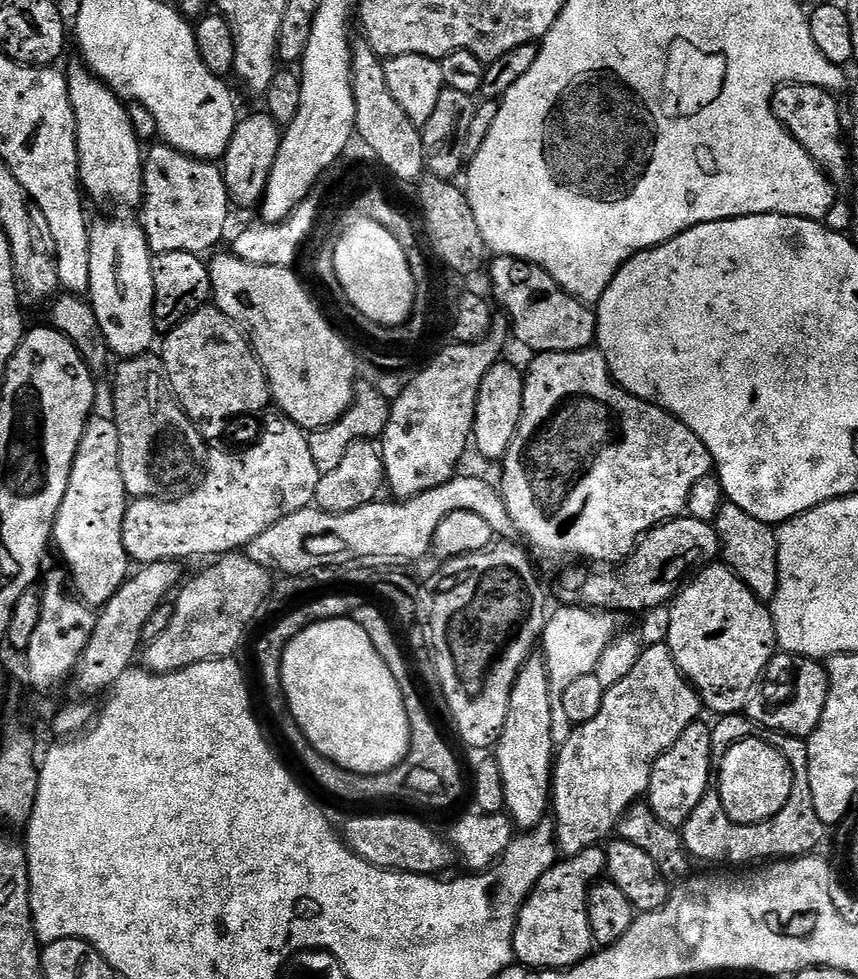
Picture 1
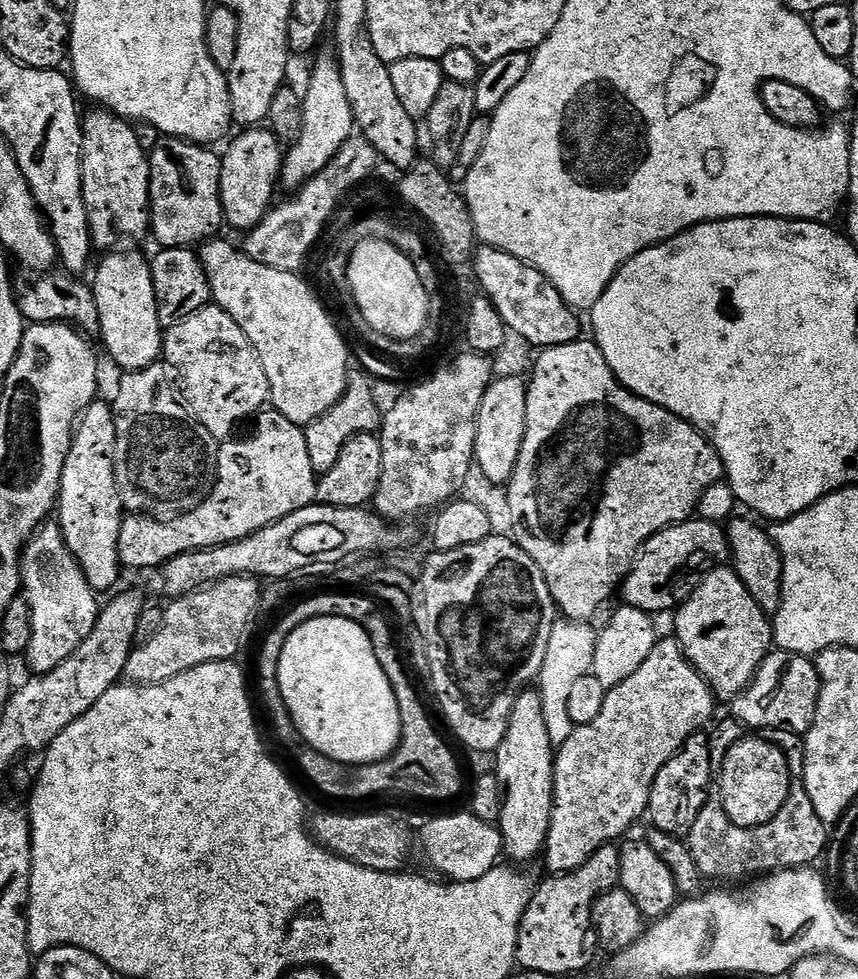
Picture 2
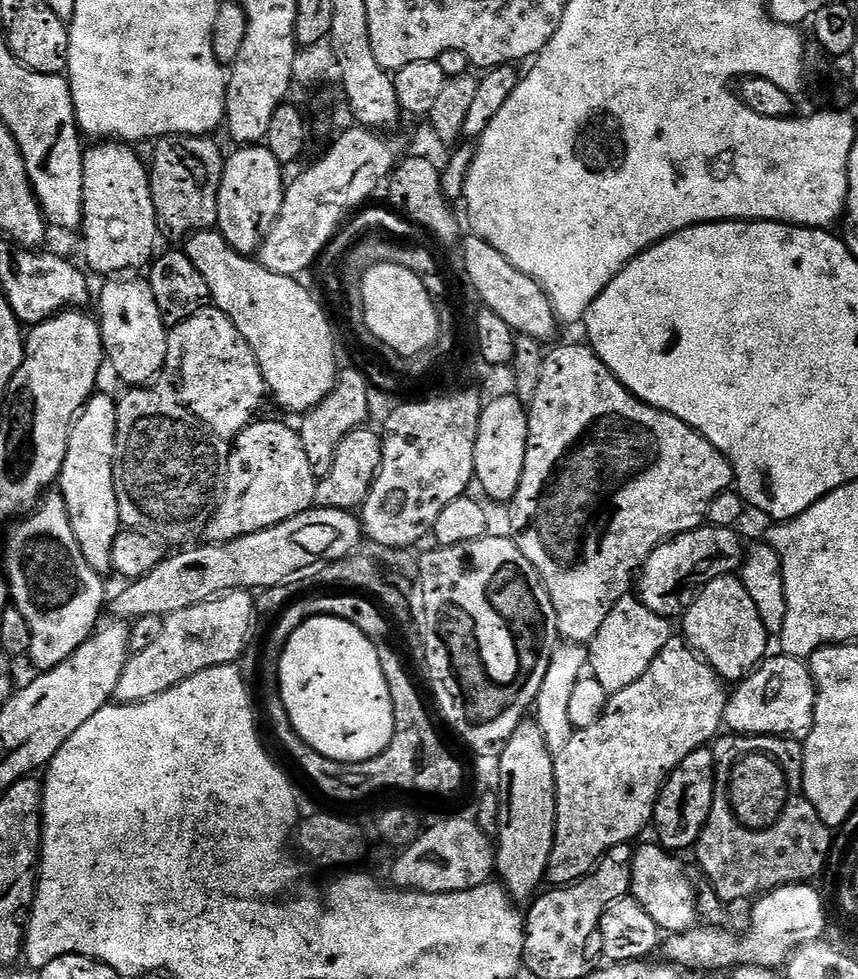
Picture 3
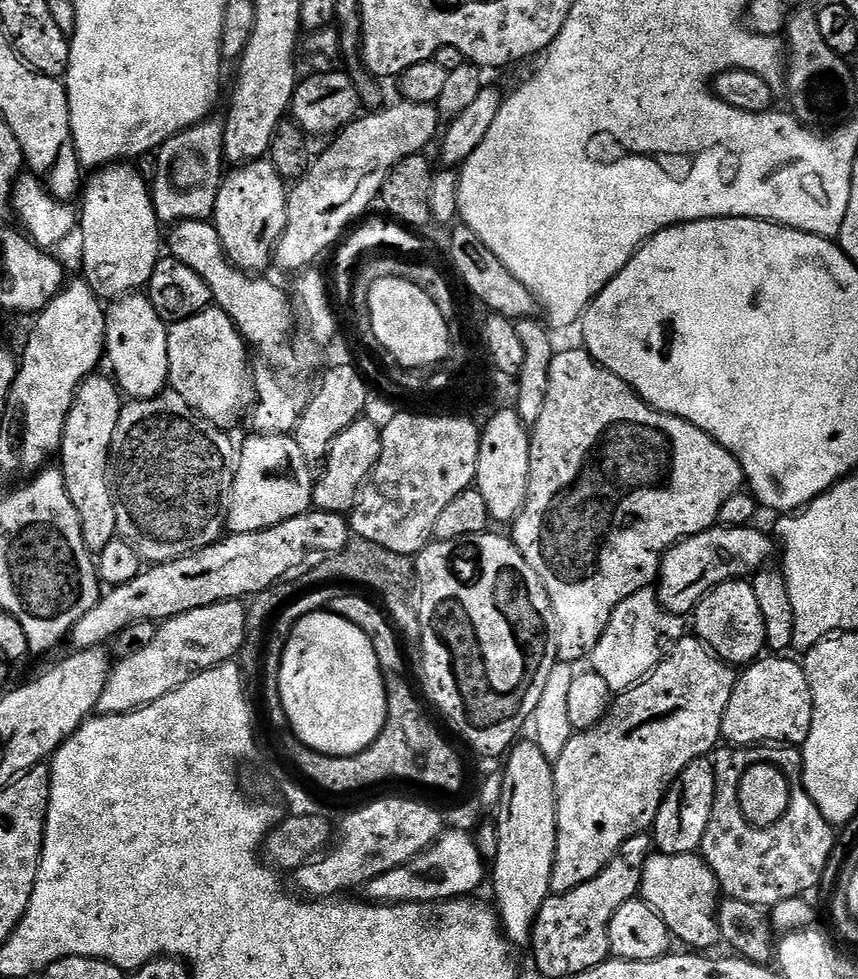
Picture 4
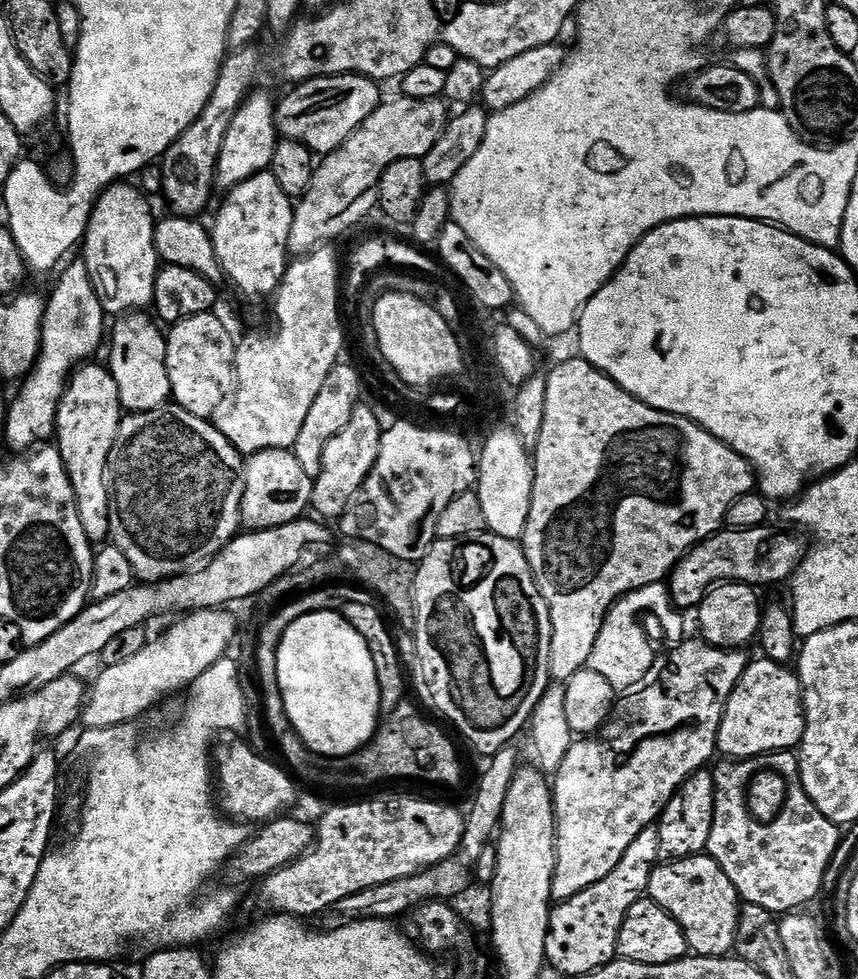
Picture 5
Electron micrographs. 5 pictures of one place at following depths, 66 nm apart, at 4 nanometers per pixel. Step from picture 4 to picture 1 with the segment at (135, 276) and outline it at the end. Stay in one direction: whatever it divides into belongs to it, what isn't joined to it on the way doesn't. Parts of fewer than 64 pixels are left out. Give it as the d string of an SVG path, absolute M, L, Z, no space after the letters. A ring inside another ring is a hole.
M83 62L66 68L66 75L70 106L76 119L76 145L83 191L90 200L92 195L94 203L105 204L108 208L139 209L144 203L145 153L132 125L129 105Z

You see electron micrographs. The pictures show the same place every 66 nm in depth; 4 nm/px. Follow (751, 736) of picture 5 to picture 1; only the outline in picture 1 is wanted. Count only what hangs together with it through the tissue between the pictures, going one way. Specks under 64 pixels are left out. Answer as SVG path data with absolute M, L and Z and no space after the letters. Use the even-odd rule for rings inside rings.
M780 652L773 656L765 670L762 683L752 693L752 699L748 701L746 715L753 725L770 732L782 732L786 736L799 736L807 738L818 726L822 718L822 710L826 706L828 697L828 669L821 661L808 660L804 656L791 656L788 652Z

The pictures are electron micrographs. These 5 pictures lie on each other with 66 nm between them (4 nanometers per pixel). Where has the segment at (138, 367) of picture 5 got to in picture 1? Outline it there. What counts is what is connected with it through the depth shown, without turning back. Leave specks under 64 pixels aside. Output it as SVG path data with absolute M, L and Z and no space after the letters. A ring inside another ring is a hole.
M100 220L90 228L90 286L86 296L92 305L94 314L98 314L98 326L106 334L108 348L117 357L131 358L143 356L155 340L158 333L154 326L154 278L152 277L153 252L148 249L148 239L139 223L128 220Z

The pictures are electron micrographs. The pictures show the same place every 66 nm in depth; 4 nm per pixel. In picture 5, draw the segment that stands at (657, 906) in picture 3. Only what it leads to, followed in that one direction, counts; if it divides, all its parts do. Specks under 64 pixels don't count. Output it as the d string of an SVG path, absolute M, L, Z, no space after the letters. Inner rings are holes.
M701 854L685 860L657 863L655 870L650 874L646 896L658 906L662 906L662 910L666 910L666 914L670 914L670 918L674 918L674 922L678 922L678 926L684 928L686 942L695 955L726 956L733 951L742 901L738 890L734 890L734 882L726 878L722 866L718 866L714 858Z

